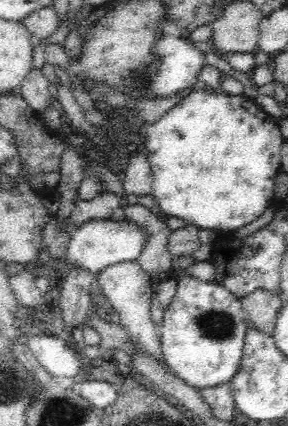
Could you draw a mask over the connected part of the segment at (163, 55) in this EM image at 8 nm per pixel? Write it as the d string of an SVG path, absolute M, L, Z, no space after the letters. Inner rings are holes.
M162 34L154 51L159 57L159 66L149 89L154 98L175 95L199 81L198 74L206 65L205 47L183 37Z

